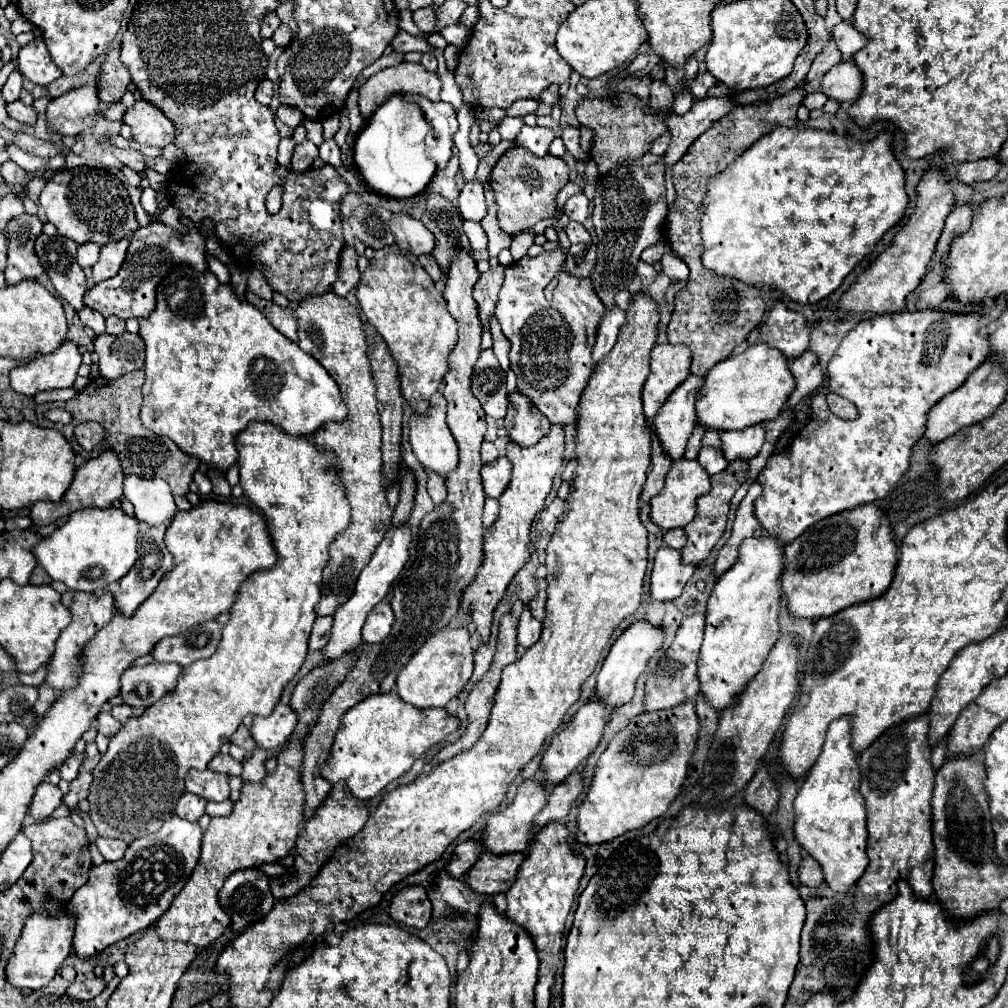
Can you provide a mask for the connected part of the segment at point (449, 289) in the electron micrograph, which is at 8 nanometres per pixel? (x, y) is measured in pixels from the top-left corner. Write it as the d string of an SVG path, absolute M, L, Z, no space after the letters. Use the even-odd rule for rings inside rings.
M461 248L455 250L445 278L443 298L447 302L451 316L459 324L457 332L459 338L449 354L449 372L441 382L441 392L447 398L447 424L459 446L459 464L445 480L447 500L441 506L435 506L435 510L431 510L419 526L417 534L419 544L415 562L401 574L401 578L393 586L391 608L395 614L395 622L389 638L383 640L381 644L363 644L361 658L355 662L353 670L347 674L343 684L339 684L337 690L331 694L331 698L323 704L317 724L305 738L303 746L305 760L301 766L301 784L305 792L303 804L305 820L315 816L317 808L323 804L323 800L329 796L333 788L333 784L321 776L321 766L327 762L331 754L333 738L341 724L341 716L369 694L391 692L395 688L397 674L405 668L411 656L423 646L423 642L431 636L431 632L445 628L451 622L451 618L459 612L461 594L465 586L473 580L473 574L477 572L483 560L481 512L485 496L481 492L479 478L479 470L483 466L479 458L479 446L485 436L485 410L471 394L471 374L481 354L481 322L477 314L477 302L473 300L473 286L479 276L481 274L477 270L473 256Z

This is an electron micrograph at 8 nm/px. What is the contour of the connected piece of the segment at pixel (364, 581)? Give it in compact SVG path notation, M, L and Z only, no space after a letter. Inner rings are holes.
M391 526L387 530L383 542L377 546L371 562L361 570L361 574L357 578L357 584L355 584L355 590L353 590L353 596L345 604L341 604L337 608L335 616L333 616L335 622L333 622L333 628L331 628L331 638L325 644L325 648L321 650L321 654L323 654L321 664L329 662L329 660L337 660L343 654L353 652L361 644L361 628L363 628L369 612L373 610L373 606L377 602L381 602L387 596L391 584L395 582L395 578L399 576L399 572L403 570L403 566L409 558L409 542L411 542L409 526Z

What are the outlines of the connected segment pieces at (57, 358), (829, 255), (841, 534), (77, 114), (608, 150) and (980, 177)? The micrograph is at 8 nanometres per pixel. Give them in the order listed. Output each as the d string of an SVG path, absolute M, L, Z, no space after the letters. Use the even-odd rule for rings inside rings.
M65 340L49 354L35 354L27 364L19 364L11 370L11 386L15 392L35 396L43 390L71 388L81 366L79 346Z
M775 128L773 132L765 134L761 140L757 140L753 146L749 146L741 156L737 156L723 172L715 174L709 182L707 182L707 192L701 204L701 236L703 236L703 266L707 270L717 272L719 276L727 276L727 278L737 278L745 284L751 286L771 286L781 290L789 300L797 302L797 304L815 304L821 302L823 298L827 298L829 294L833 294L843 278L865 258L873 252L875 244L879 242L879 238L893 228L901 216L905 214L907 208L907 192L905 192L905 172L901 170L899 162L895 160L895 156L891 154L889 148L889 134L879 134L875 140L871 142L853 142L847 136L835 136L831 132L821 132L821 130L797 130L797 128Z
M863 504L849 512L825 518L785 546L781 590L787 596L787 610L795 618L829 618L849 606L879 598L891 584L897 564L897 544L885 514Z
M97 84L71 90L59 98L53 98L47 106L47 126L57 136L77 136L91 128L99 114Z
M651 82L651 96L649 100L639 100L631 94L617 94L617 104L613 104L609 98L593 98L583 100L577 106L577 120L583 126L589 126L595 130L595 142L591 148L591 158L597 162L599 172L609 172L623 162L633 162L639 156L647 154L653 140L667 132L663 114L667 114L673 106L673 92L665 82Z
M985 158L977 162L965 162L957 166L957 180L963 184L975 184L975 182L987 182L995 178L1001 164L997 158Z

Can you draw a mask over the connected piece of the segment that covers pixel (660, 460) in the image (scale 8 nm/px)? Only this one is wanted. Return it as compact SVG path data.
M653 440L651 464L647 468L647 482L645 482L643 492L641 492L643 504L649 504L649 500L661 492L663 480L665 480L669 468L671 468L671 460L665 460L665 456L661 456L661 448L657 448L657 440Z

